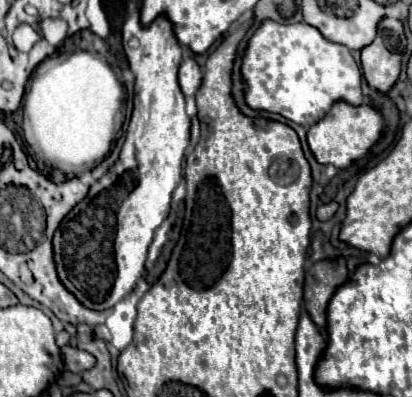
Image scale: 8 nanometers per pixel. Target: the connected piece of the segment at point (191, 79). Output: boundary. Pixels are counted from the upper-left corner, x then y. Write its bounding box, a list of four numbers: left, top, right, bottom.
[179,59,201,97]

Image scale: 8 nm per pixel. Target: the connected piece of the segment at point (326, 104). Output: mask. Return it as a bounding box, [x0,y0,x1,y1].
[241,21,363,127]

